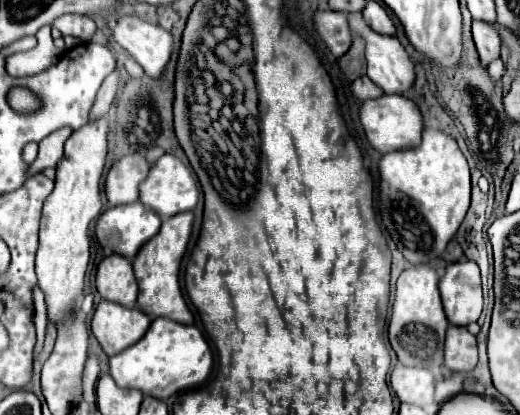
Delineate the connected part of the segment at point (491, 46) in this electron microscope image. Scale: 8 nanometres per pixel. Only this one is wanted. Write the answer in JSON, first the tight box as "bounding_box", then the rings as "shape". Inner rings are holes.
{"bounding_box":[472,21,500,67],"shape":[[[474,21],[472,23],[472,35],[474,35],[476,49],[480,53],[480,61],[486,63],[486,67],[488,67],[488,63],[500,55],[500,35],[498,35],[498,29],[494,25],[490,25],[490,23]]]}

